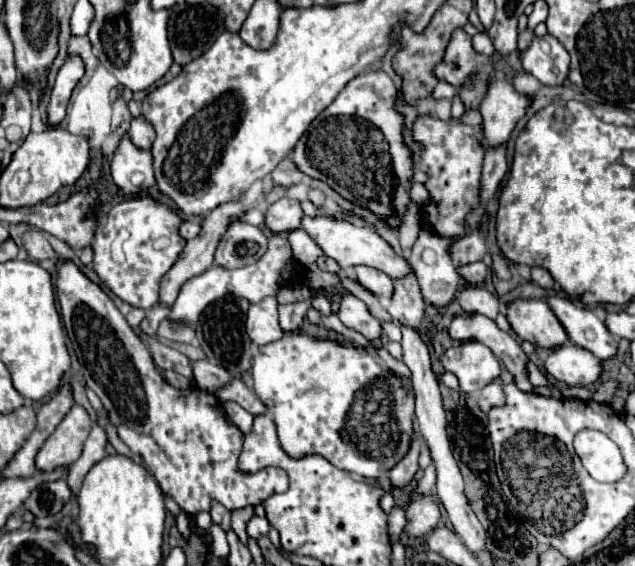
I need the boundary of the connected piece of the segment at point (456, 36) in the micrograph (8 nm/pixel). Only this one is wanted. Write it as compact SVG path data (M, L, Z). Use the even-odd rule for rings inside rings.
M457 28L451 34L451 40L441 64L435 66L435 76L457 88L463 82L469 82L473 78L475 56L477 52L471 46L471 36L465 34L463 28Z

